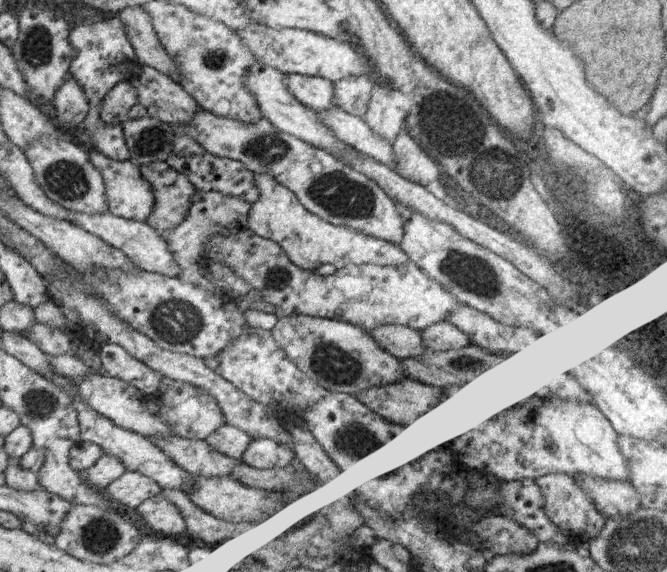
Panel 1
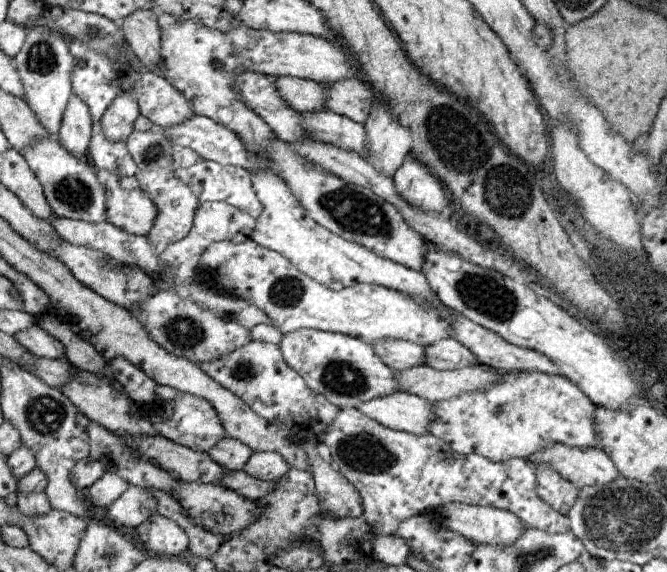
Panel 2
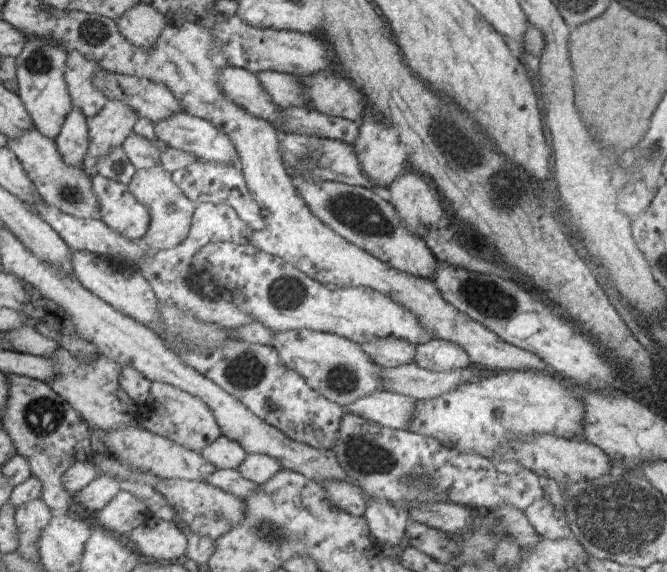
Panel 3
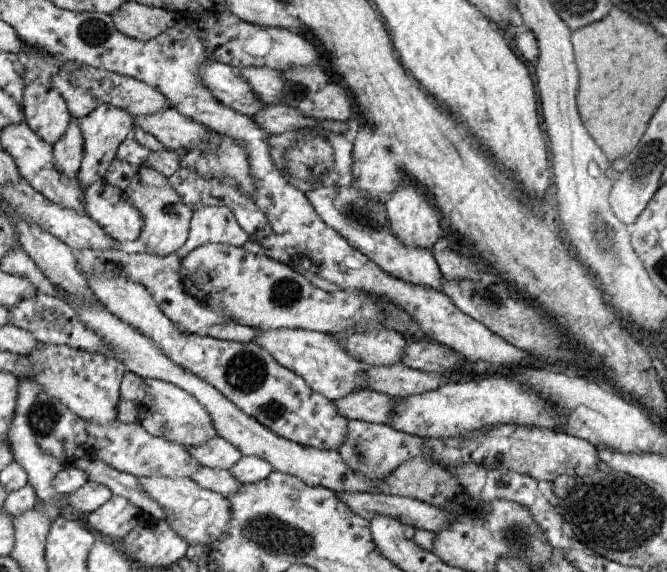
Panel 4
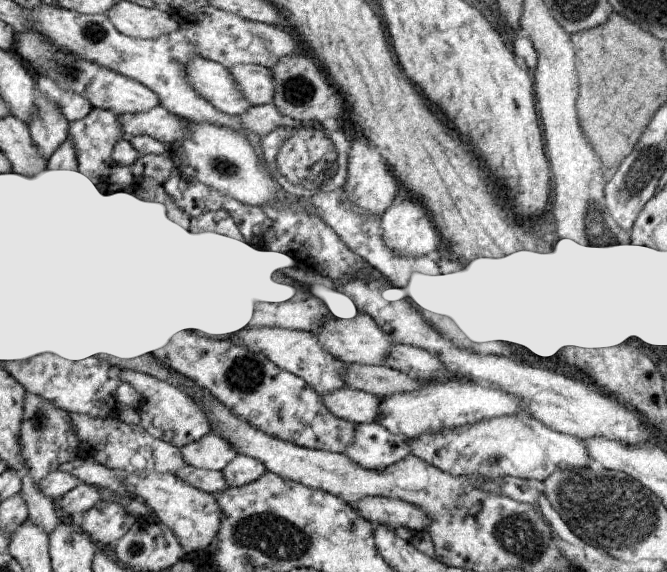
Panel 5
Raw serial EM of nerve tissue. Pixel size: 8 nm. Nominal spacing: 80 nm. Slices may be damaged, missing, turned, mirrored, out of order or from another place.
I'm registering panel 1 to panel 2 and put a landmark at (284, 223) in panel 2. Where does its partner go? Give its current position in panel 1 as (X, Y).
(277, 212)

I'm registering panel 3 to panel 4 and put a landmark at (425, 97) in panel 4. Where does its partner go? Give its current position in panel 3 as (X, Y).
(425, 97)

